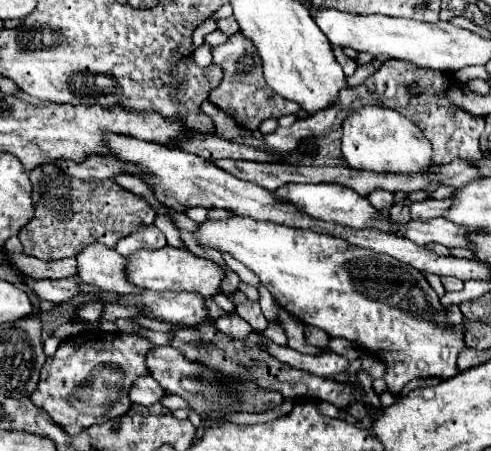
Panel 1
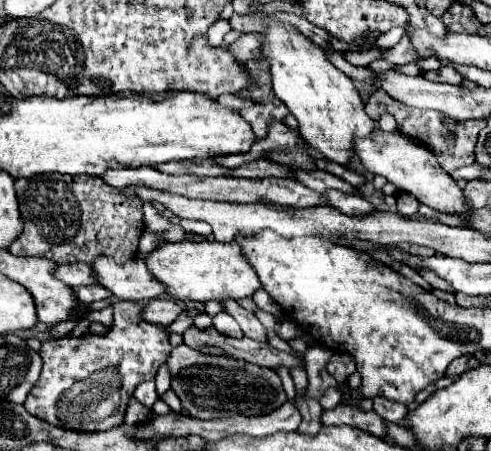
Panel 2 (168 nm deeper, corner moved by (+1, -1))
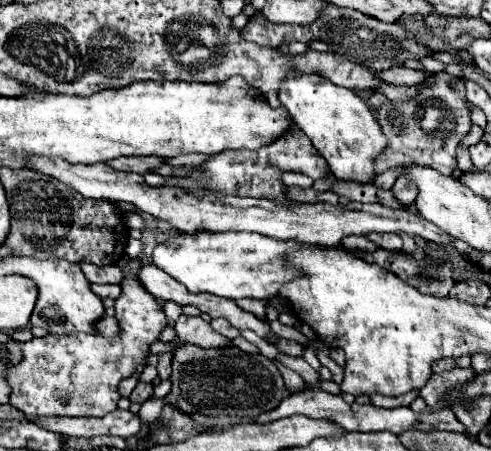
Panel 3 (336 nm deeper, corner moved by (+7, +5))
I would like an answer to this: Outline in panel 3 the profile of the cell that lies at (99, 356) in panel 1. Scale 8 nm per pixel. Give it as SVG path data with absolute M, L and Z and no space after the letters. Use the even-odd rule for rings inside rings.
M125 274L121 282L121 296L115 300L115 316L121 324L121 334L115 338L73 334L73 336L43 336L29 342L7 342L9 352L9 372L5 374L11 386L11 406L21 410L25 416L105 416L117 408L119 392L117 384L129 378L135 368L143 362L149 352L149 344L157 340L161 330L167 326L167 318L155 296L145 292L137 274Z

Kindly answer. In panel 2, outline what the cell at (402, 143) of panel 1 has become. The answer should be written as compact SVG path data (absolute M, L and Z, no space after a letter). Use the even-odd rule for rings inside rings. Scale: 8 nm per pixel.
M379 126L373 130L373 138L355 138L353 142L355 154L361 160L363 168L373 176L385 176L389 182L399 186L399 190L413 194L419 202L447 212L447 214L463 214L467 212L467 204L463 202L463 190L451 180L451 176L439 166L435 154L423 144L405 138L399 130L383 132Z

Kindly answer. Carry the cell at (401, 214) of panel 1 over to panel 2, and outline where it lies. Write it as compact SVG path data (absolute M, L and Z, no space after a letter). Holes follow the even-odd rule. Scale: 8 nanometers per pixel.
M407 192L397 194L397 212L399 212L401 216L405 216L405 218L415 216L415 214L417 214L417 204L415 204L415 202L417 202L417 200L415 200L411 194L407 194Z

